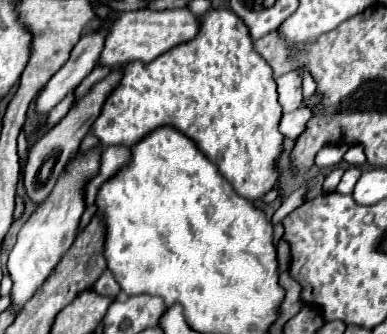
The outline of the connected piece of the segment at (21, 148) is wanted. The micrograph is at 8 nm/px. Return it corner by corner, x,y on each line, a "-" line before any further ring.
22,128
22,131
20,132
20,135
18,137
17,140
18,143
18,155
20,158
20,162
21,162
21,175
24,174
24,169
25,169
25,165
27,162
27,158
28,158
28,152
27,152
27,140
26,140
26,135
25,135
25,131

